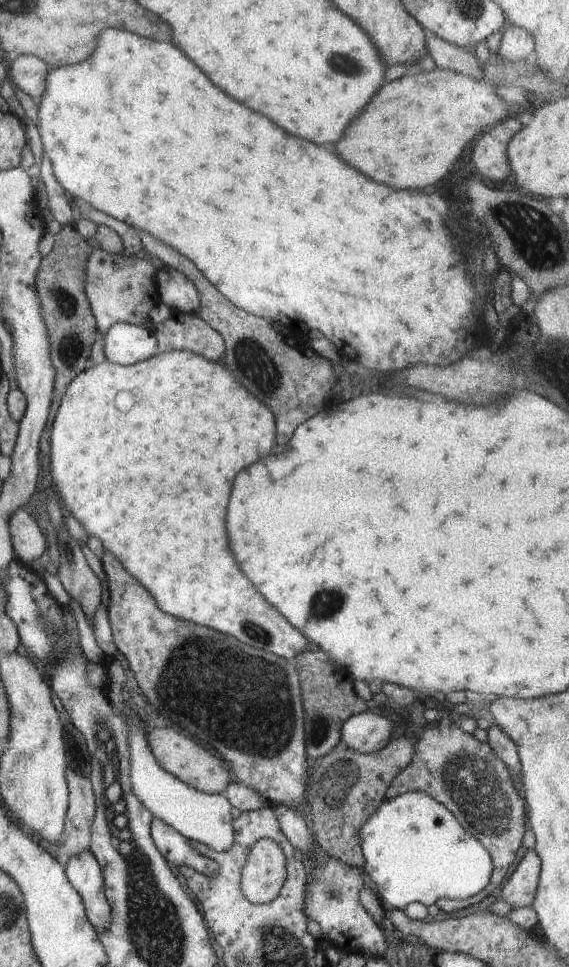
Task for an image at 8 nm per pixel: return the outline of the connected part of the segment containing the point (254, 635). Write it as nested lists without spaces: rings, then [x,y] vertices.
[[[171,350],[165,353],[156,353],[148,360],[135,365],[121,365],[110,361],[95,364],[84,370],[67,386],[62,395],[61,404],[56,414],[51,433],[51,492],[58,501],[66,504],[71,515],[84,527],[90,537],[96,537],[104,549],[108,549],[122,566],[150,593],[156,604],[166,613],[176,618],[214,628],[228,636],[238,638],[240,642],[258,650],[278,654],[286,660],[294,662],[295,657],[306,652],[309,641],[294,626],[286,622],[274,605],[271,605],[257,590],[256,587],[236,568],[232,554],[228,550],[228,536],[226,536],[226,506],[232,490],[234,476],[252,462],[258,462],[262,456],[268,456],[274,438],[276,426],[272,412],[262,406],[250,392],[246,392],[226,368],[204,360],[202,356],[190,351]]]

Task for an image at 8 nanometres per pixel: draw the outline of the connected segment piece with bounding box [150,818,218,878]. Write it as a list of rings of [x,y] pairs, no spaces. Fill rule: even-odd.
[[[154,818],[150,828],[150,834],[156,846],[156,850],[162,854],[175,871],[182,866],[192,868],[198,874],[204,876],[216,876],[218,874],[218,862],[214,862],[202,854],[198,854],[188,840],[178,834],[174,828],[164,824],[162,820]]]

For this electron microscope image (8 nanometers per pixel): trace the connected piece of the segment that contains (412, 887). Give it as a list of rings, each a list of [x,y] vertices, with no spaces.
[[[420,791],[404,792],[396,798],[384,798],[376,812],[358,828],[358,844],[366,860],[364,875],[376,895],[388,908],[403,910],[412,903],[432,906],[440,899],[470,900],[481,893],[492,876],[494,867],[488,851],[464,830],[450,809]]]

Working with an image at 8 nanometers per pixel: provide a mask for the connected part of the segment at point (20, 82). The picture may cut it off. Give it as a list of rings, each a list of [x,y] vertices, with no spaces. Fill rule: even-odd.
[[[19,55],[7,69],[9,82],[32,98],[40,98],[45,91],[45,78],[50,66],[34,55]]]

